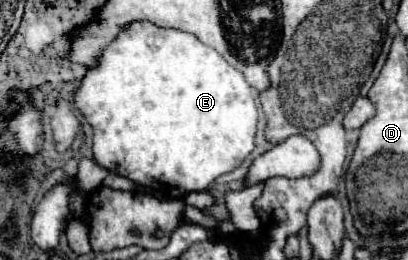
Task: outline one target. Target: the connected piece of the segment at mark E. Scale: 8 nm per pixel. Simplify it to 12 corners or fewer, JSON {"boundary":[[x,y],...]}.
{"boundary":[[130,24],[76,92],[95,161],[166,198],[256,146],[244,74]]}

